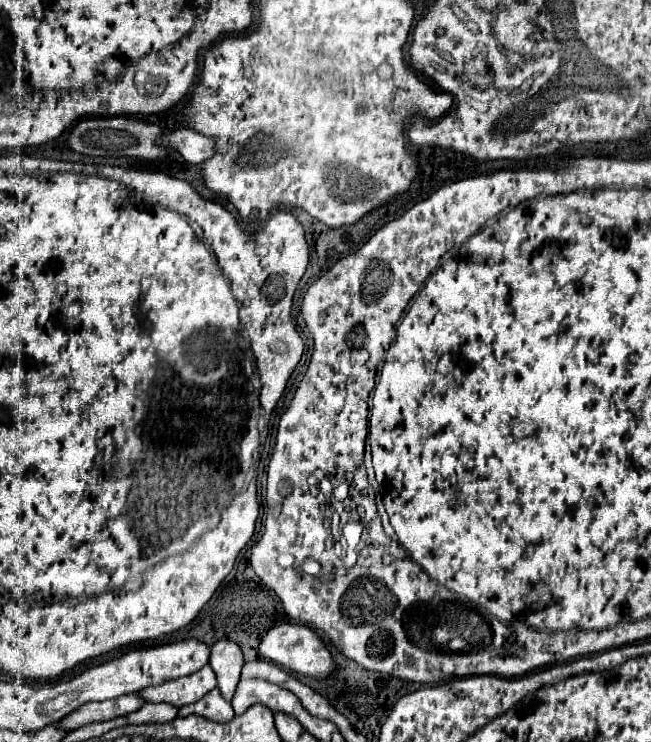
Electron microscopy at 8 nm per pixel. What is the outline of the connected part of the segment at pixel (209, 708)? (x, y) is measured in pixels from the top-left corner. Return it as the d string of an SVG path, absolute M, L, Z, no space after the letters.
M217 689L209 691L203 699L179 709L179 717L187 717L191 713L201 715L201 717L211 719L211 721L219 721L219 723L227 723L235 717L231 703L225 701Z

